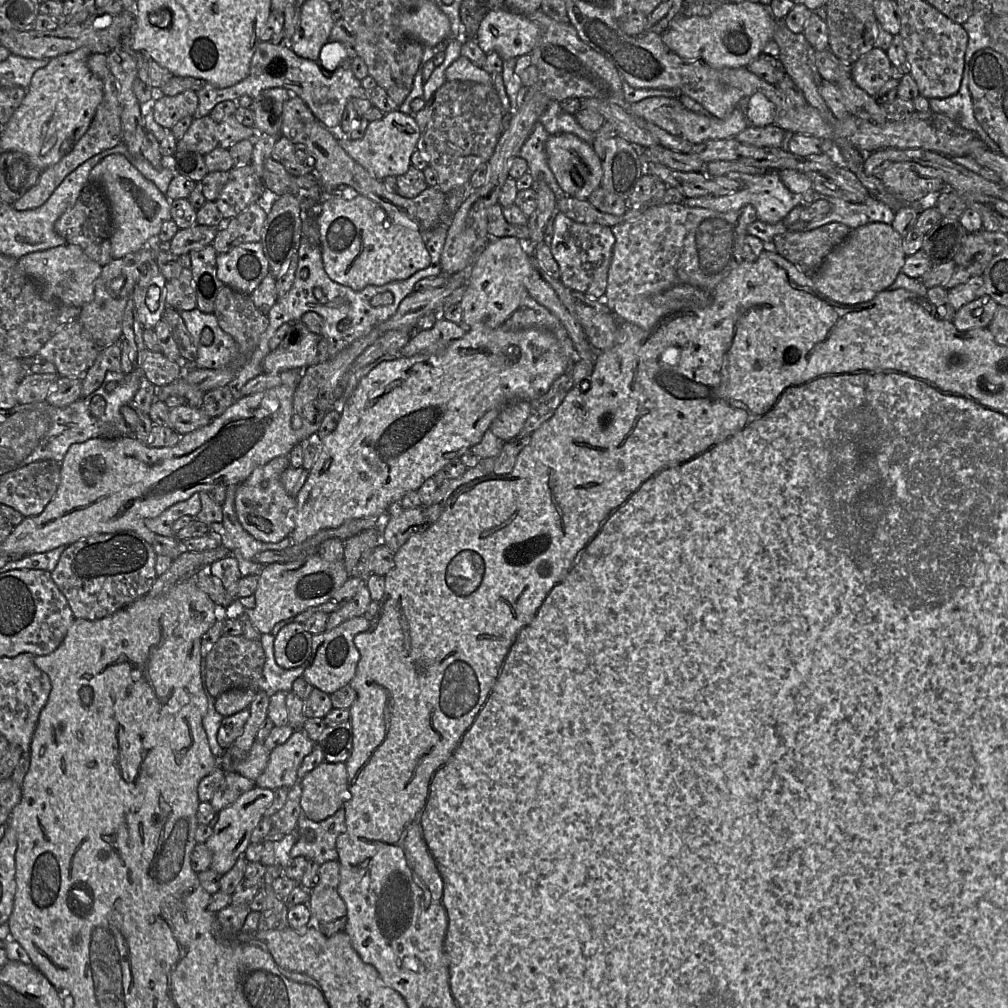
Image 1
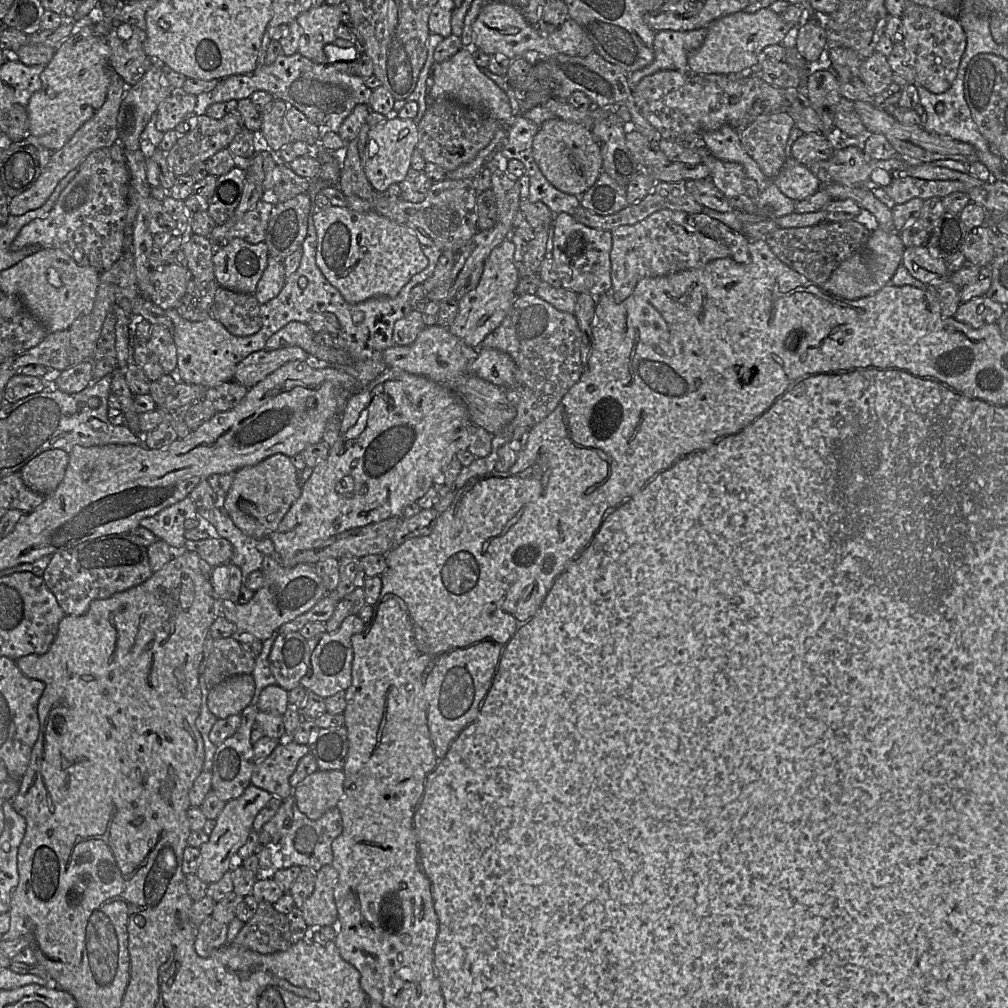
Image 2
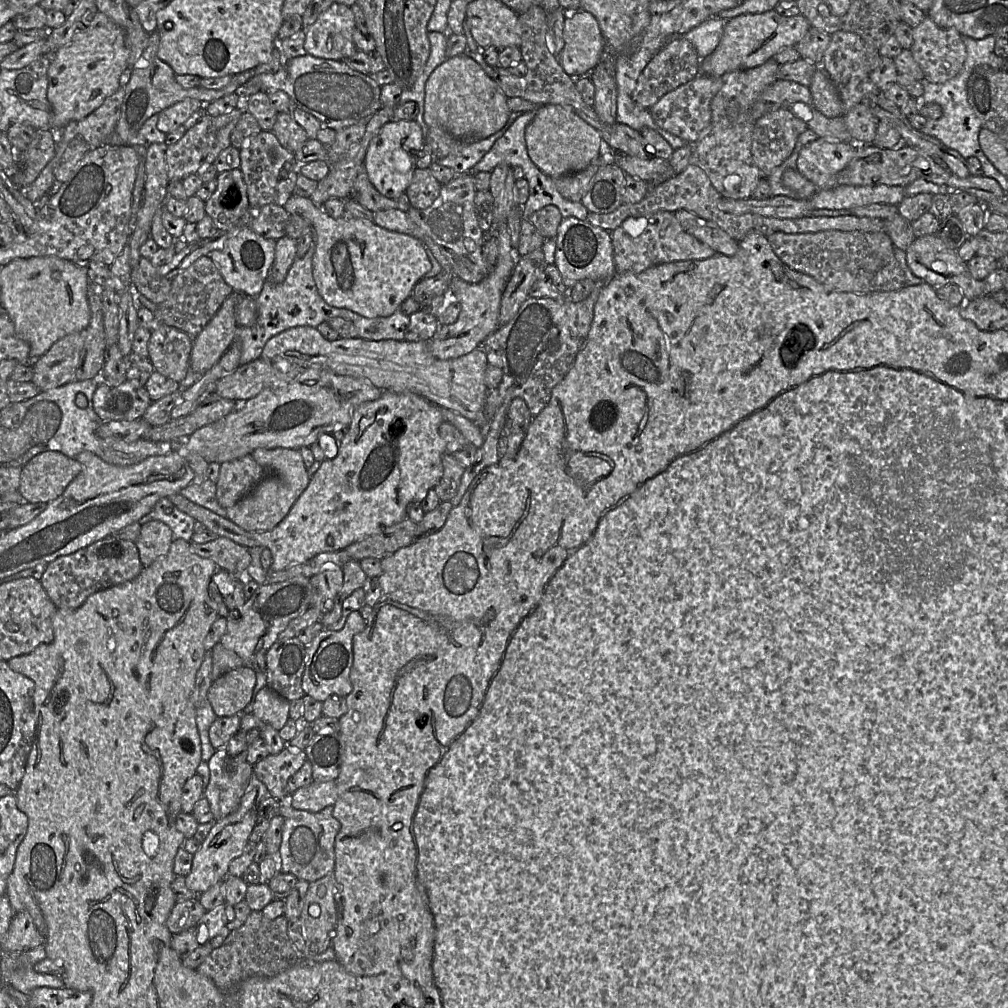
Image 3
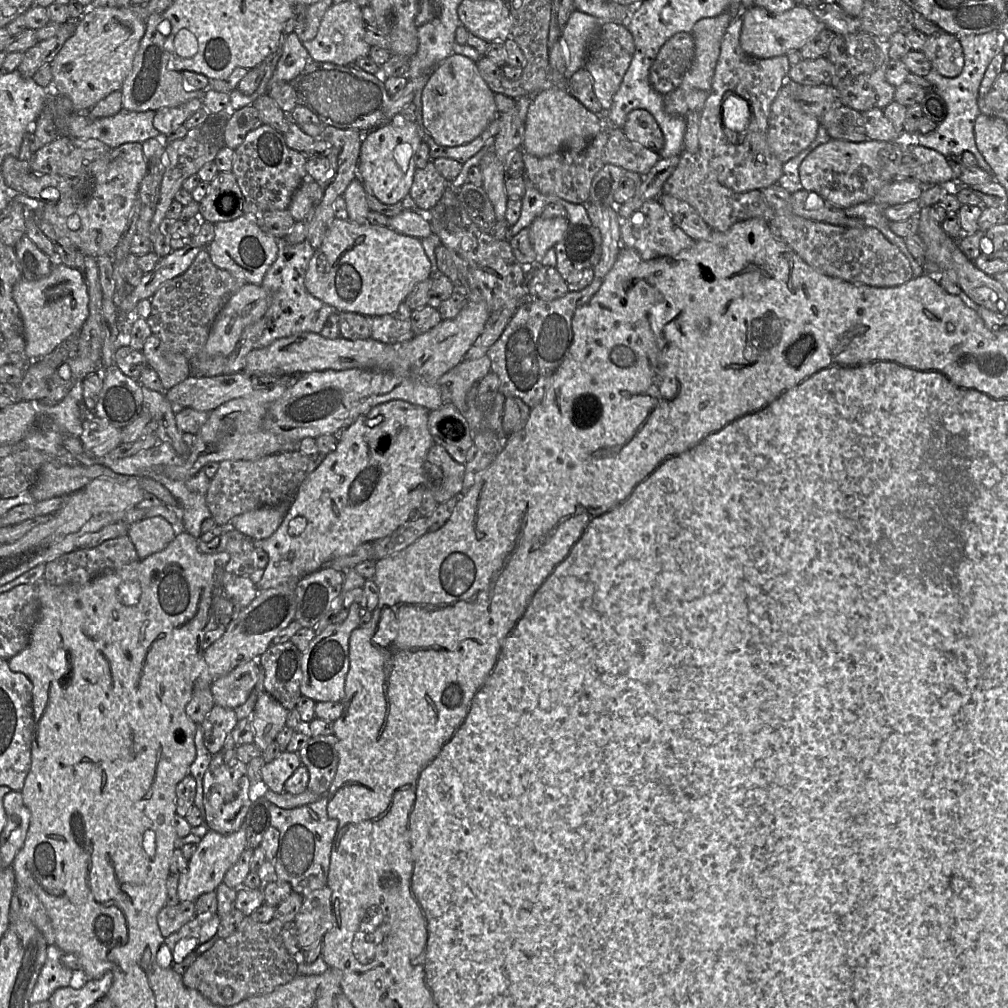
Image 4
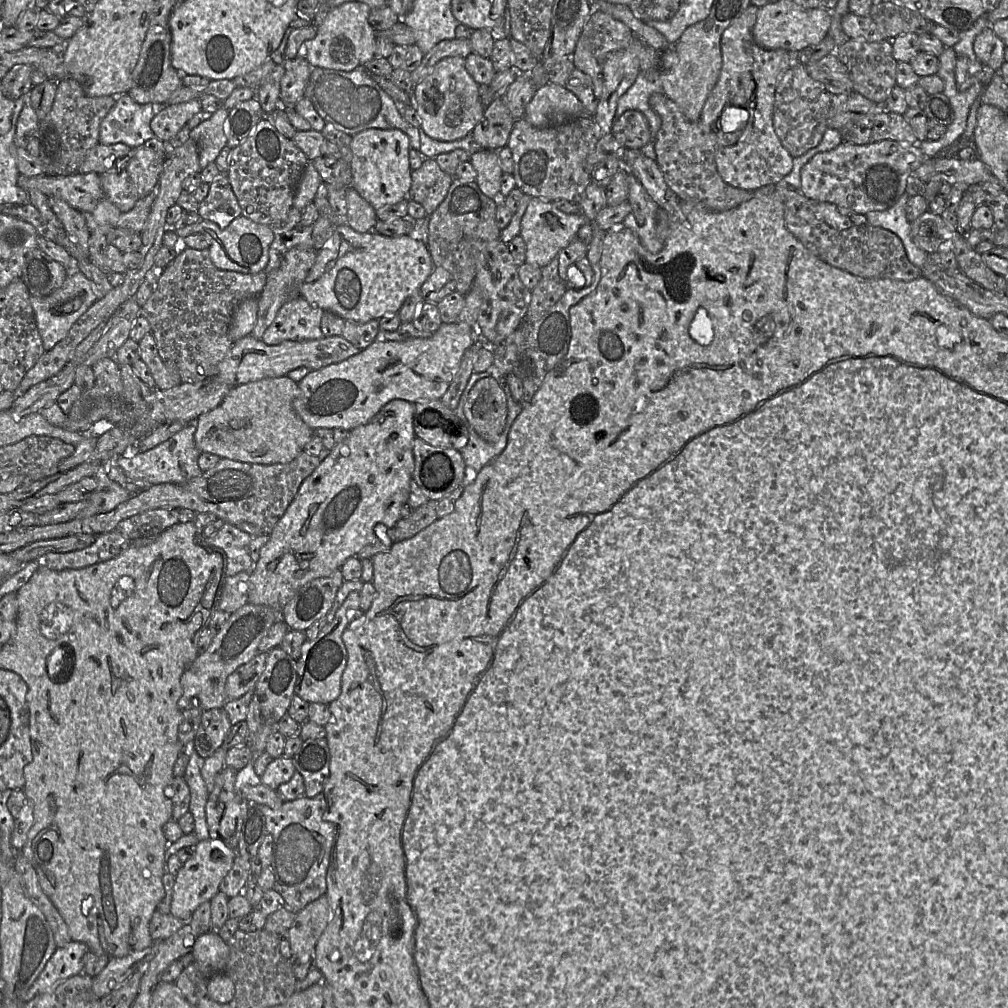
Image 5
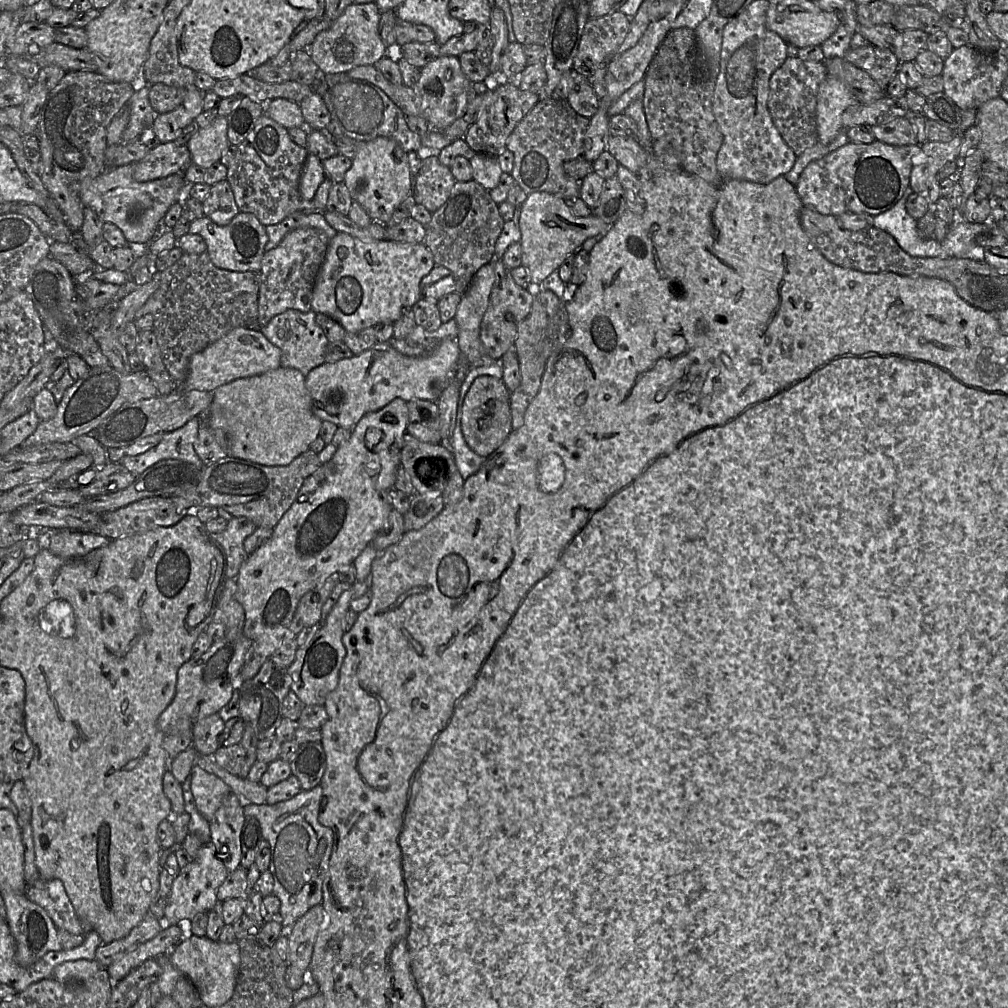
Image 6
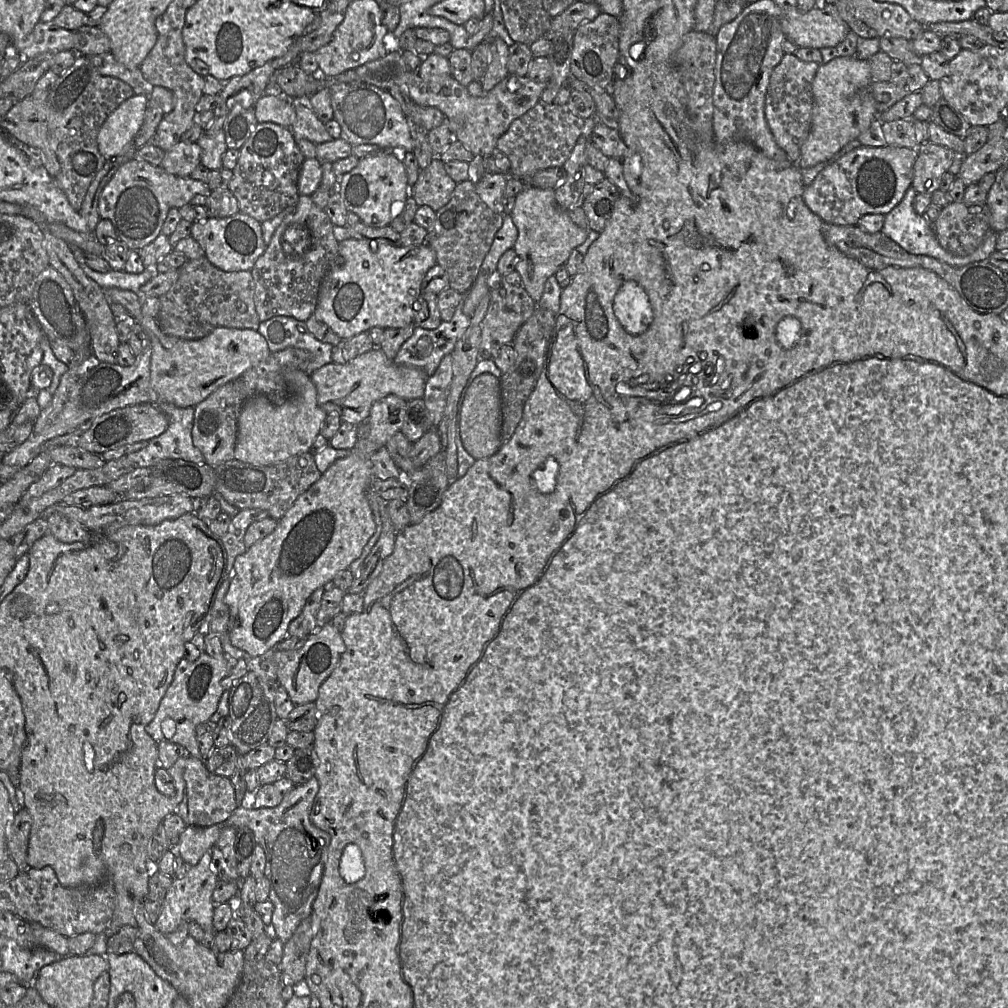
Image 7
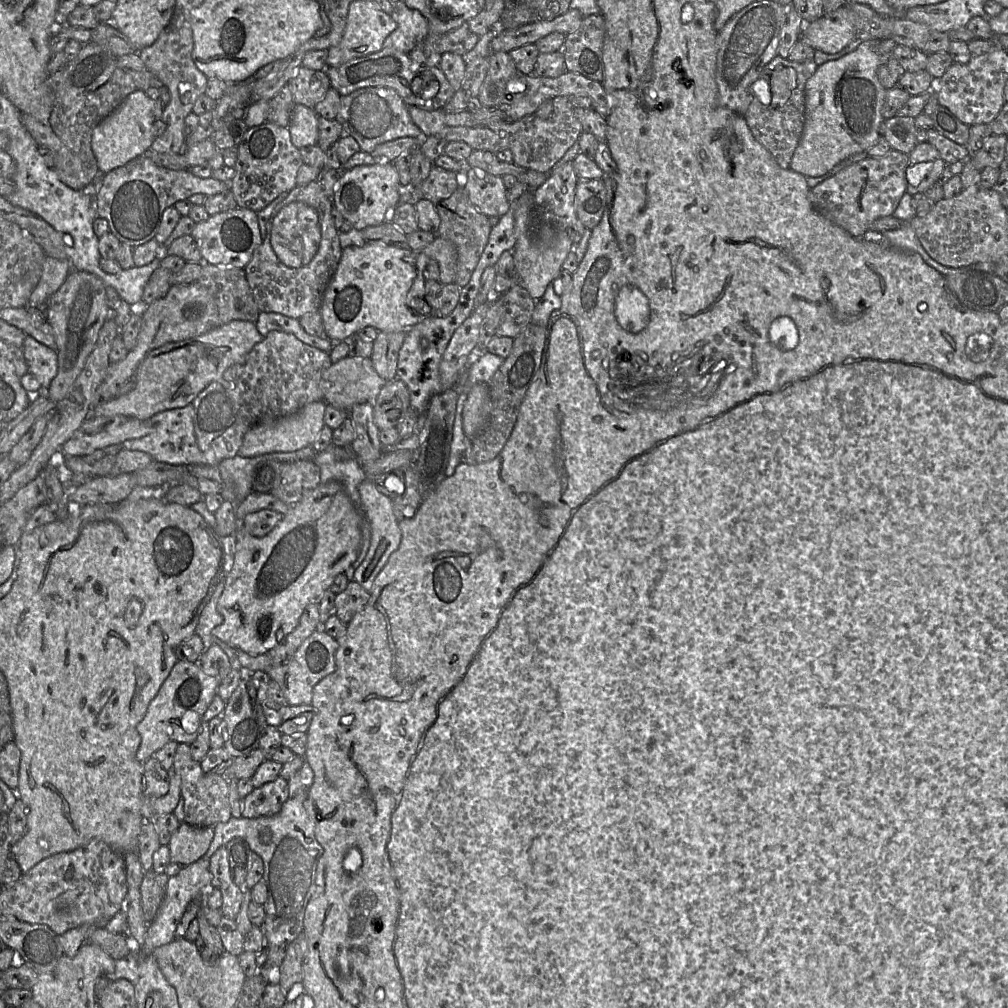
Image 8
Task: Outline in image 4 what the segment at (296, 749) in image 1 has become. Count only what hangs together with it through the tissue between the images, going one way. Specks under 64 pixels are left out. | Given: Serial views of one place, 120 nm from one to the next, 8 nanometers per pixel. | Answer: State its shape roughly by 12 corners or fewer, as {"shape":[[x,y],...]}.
{"shape":[[282,751],[261,767],[263,786],[283,793],[300,765],[298,753]]}

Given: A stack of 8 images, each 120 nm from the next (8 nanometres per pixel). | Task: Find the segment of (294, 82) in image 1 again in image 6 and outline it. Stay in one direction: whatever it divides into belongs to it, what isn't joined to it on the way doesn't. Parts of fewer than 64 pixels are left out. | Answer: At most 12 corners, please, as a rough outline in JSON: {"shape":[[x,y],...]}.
{"shape":[[318,69],[312,85],[355,142],[422,147],[401,109],[370,82]]}

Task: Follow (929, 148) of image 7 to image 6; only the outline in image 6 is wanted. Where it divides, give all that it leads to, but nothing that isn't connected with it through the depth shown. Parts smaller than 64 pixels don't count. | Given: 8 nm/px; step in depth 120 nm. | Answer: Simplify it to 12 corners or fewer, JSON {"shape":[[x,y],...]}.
{"shape":[[962,135],[926,141],[909,187],[931,207],[939,200],[938,172],[957,161]]}

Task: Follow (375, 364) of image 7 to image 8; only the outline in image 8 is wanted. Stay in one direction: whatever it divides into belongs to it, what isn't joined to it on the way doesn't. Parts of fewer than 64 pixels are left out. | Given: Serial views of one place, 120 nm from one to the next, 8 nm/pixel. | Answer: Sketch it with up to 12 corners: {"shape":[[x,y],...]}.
{"shape":[[348,356],[322,378],[324,401],[348,412],[387,383],[371,357]]}

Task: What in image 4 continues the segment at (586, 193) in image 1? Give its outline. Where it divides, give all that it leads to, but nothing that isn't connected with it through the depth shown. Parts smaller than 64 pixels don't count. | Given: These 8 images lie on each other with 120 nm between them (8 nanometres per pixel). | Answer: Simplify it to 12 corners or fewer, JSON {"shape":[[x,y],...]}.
{"shape":[[567,91],[538,93],[523,148],[583,151],[604,124]]}

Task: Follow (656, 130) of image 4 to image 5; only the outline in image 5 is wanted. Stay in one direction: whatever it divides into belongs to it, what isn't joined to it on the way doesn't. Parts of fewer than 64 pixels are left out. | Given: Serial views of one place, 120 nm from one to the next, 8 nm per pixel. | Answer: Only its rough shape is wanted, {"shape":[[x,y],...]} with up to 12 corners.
{"shape":[[638,110],[616,119],[611,133],[628,149],[651,140],[648,121]]}

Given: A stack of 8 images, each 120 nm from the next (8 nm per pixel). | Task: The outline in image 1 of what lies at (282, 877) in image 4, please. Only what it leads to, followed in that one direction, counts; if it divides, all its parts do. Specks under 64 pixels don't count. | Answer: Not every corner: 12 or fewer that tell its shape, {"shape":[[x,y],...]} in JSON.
{"shape":[[344,807],[321,822],[301,813],[289,856],[338,861]]}

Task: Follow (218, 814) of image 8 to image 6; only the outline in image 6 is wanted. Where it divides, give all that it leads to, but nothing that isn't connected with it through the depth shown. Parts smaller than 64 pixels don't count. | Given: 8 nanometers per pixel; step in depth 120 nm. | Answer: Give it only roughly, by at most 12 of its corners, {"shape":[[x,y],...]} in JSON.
{"shape":[[194,765],[191,791],[198,812],[211,822],[231,791]]}

